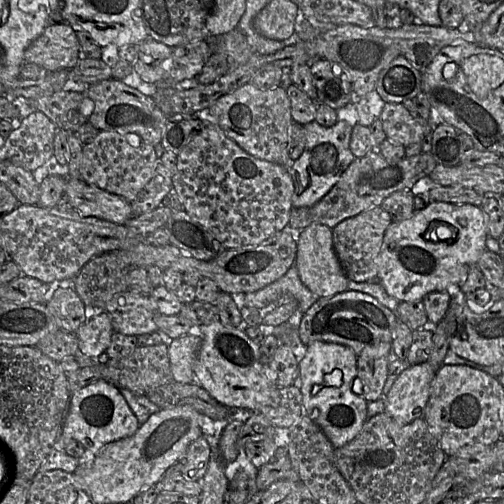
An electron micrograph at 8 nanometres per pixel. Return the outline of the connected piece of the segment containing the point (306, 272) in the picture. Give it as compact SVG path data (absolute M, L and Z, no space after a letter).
M313 223L301 230L297 238L295 265L302 283L316 296L330 297L347 290L349 279L343 272L333 247L332 229Z

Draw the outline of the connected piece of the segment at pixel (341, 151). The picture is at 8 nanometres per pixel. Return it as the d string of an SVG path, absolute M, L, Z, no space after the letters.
M338 120L334 126L324 127L313 121L304 125L306 144L301 156L287 167L294 183L294 208L311 207L320 201L338 182L349 165L356 159L350 149L353 127Z

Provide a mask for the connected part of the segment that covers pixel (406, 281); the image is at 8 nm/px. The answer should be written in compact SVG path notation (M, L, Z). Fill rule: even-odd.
M431 202L425 209L415 211L402 221L392 222L387 228L378 257L377 280L387 294L399 302L418 302L434 291L460 289L469 269L477 266L480 255L487 250L487 237L487 217L481 207ZM434 224L449 225L454 229L455 237L451 241L426 238L427 231Z

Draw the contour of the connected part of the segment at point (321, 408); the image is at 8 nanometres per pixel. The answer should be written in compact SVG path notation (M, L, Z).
M313 341L306 346L298 366L304 414L318 425L334 448L342 447L355 438L367 421L368 402L362 396L355 395L351 389L353 379L357 376L357 355L343 344Z

